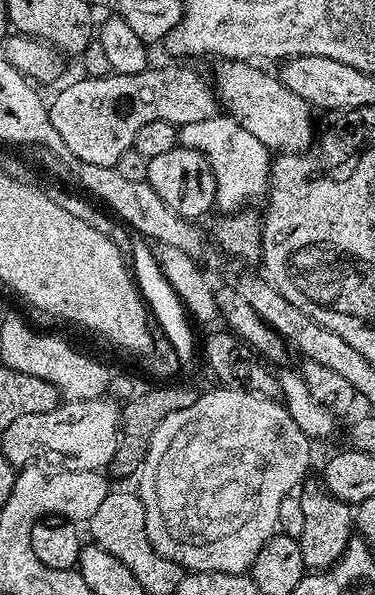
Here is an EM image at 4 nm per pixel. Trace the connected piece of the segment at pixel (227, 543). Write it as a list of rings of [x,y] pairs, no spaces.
[[[214,387],[211,393],[203,392],[196,399],[192,407],[175,411],[152,433],[145,456],[140,462],[140,472],[137,474],[138,498],[144,503],[144,519],[146,520],[146,534],[152,547],[164,559],[172,559],[172,563],[182,566],[183,570],[191,573],[236,573],[245,574],[253,566],[260,555],[260,547],[268,543],[268,539],[275,536],[278,529],[280,503],[295,492],[294,488],[306,477],[306,468],[310,465],[311,438],[306,437],[304,431],[296,425],[295,419],[286,410],[281,400],[264,397],[260,393],[251,393],[249,389],[241,387]]]

